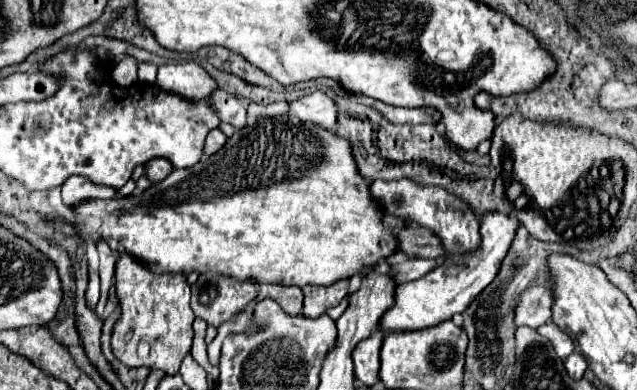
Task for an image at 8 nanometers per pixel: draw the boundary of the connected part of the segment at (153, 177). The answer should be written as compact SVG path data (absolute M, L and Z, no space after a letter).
M148 160L144 164L144 172L150 182L162 182L172 172L172 164L168 160Z

